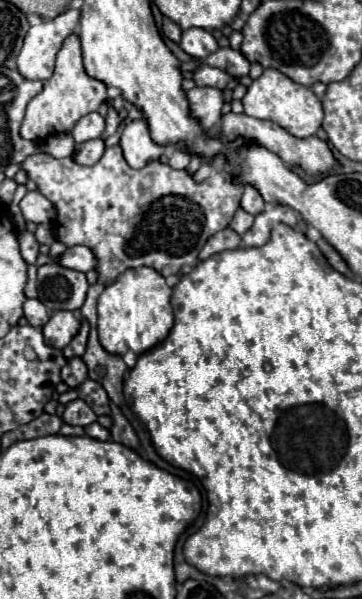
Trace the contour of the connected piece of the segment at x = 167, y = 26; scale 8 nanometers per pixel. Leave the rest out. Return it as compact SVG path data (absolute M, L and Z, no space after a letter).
M163 19L161 31L163 31L163 35L165 35L167 39L171 39L171 41L175 41L175 43L181 41L181 29L179 29L179 25L175 25L171 19Z

